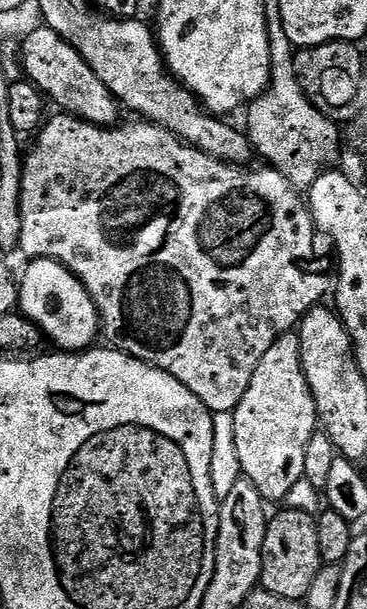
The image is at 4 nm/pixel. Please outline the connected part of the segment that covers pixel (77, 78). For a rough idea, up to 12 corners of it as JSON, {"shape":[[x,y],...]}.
{"shape":[[51,29],[22,38],[19,61],[62,113],[112,127],[118,101]]}

